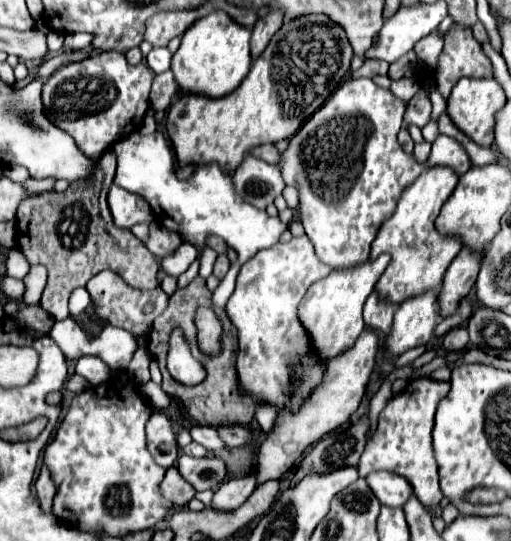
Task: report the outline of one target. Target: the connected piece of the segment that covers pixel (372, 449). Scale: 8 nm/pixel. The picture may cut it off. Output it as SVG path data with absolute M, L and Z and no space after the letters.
M421 376L407 382L405 390L393 396L379 416L379 426L373 438L367 442L365 452L359 460L359 474L367 476L373 470L389 470L399 476L405 476L413 486L417 498L427 506L433 508L441 502L443 492L439 488L439 474L437 462L431 444L431 430L433 430L433 416L437 410L439 400L449 392L449 382L437 382L433 378Z

